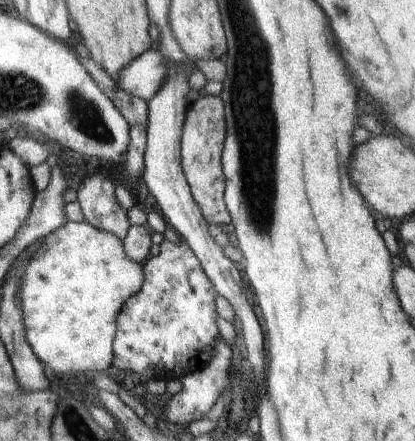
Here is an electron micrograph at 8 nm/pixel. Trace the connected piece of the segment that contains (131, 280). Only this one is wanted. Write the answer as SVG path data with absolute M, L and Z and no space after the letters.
M66 221L53 233L38 241L39 250L28 259L21 284L21 305L25 335L34 354L60 374L108 370L113 364L113 342L117 314L124 302L138 294L144 282L142 264L128 258L122 241L114 234L84 222Z

